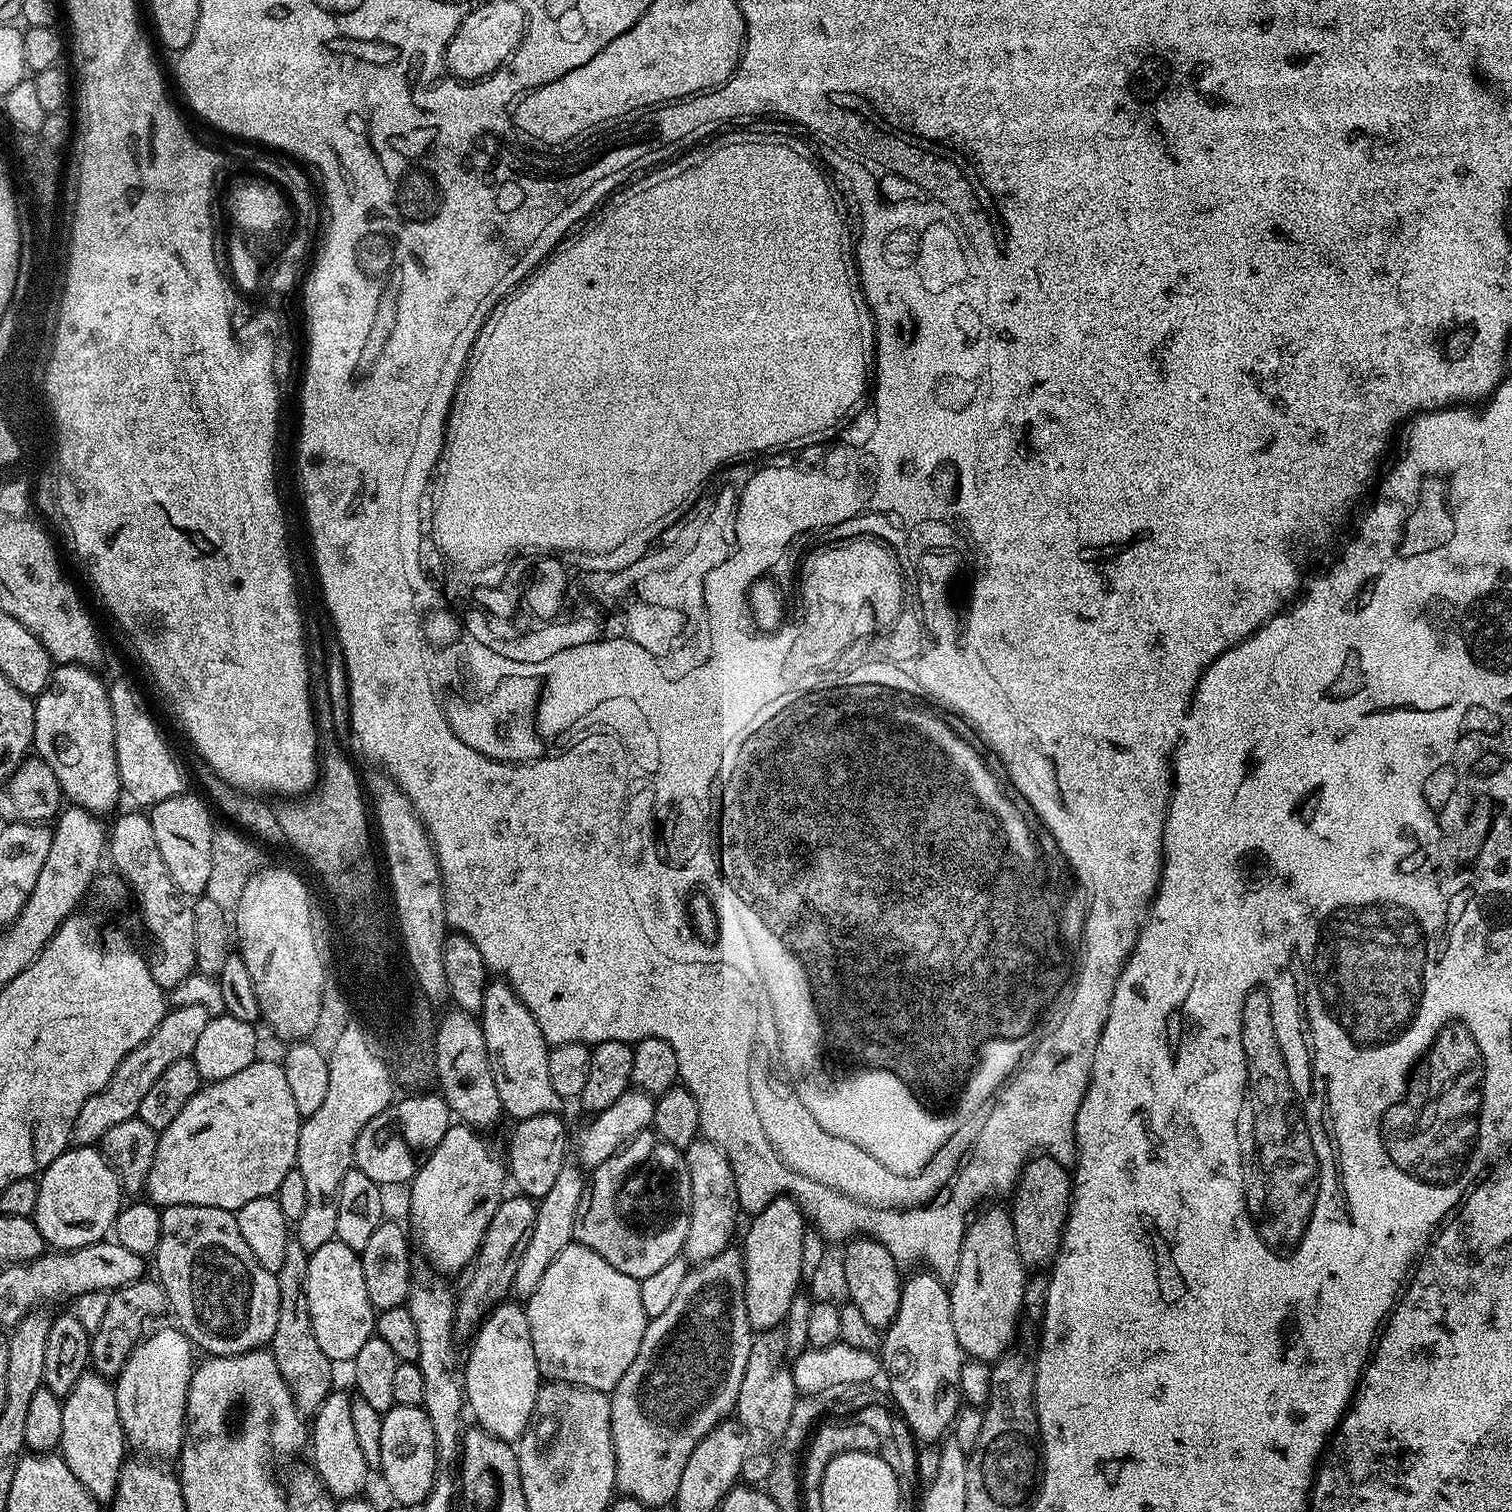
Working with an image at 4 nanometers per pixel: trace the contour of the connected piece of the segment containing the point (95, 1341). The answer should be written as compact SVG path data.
M159 1279L135 1280L115 1289L106 1302L106 1315L102 1318L98 1330L90 1336L92 1341L90 1364L94 1371L105 1378L119 1376L122 1366L126 1366L128 1355L136 1349L138 1341L145 1335L144 1323L147 1320L158 1319L163 1312L166 1312L166 1297Z

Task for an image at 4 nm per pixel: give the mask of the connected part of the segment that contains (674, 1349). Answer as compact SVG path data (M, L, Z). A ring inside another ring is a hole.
M729 1246L717 1256L689 1267L686 1278L682 1278L682 1287L678 1289L678 1295L670 1301L670 1306L663 1314L649 1319L646 1330L642 1334L642 1346L638 1346L638 1358L634 1358L634 1362L630 1362L630 1370L626 1370L626 1374L622 1374L622 1382L618 1382L618 1386L610 1393L612 1402L610 1430L616 1455L616 1487L625 1497L642 1502L652 1510L656 1510L659 1504L671 1505L675 1501L678 1494L678 1482L682 1482L682 1470L686 1470L686 1461L694 1452L694 1446L711 1428L718 1427L721 1422L727 1421L733 1415L738 1402L738 1390L742 1390L742 1374L746 1374L746 1358L750 1358L750 1346L753 1339L754 1329L748 1320L746 1302L744 1301L744 1258L741 1249Z

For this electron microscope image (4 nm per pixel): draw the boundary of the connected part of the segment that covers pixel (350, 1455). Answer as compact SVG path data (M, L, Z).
M334 1390L322 1402L322 1406L314 1413L310 1424L310 1452L314 1471L324 1483L328 1493L337 1501L350 1500L361 1495L360 1492L368 1484L370 1469L366 1458L362 1458L362 1449L358 1447L358 1437L354 1434L354 1421L350 1415L352 1396L349 1393Z

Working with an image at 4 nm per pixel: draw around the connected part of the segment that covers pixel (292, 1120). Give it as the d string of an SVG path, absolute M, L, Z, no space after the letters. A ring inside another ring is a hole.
M258 1058L253 1064L246 1066L246 1070L238 1070L238 1074L234 1074L231 1078L205 1083L196 1091L194 1098L190 1098L190 1102L186 1102L186 1106L182 1106L182 1110L178 1110L178 1118L174 1118L174 1122L170 1122L170 1126L166 1126L159 1133L154 1150L154 1162L150 1166L146 1185L147 1199L161 1209L175 1204L189 1204L190 1206L214 1206L235 1214L242 1206L246 1206L246 1202L254 1202L254 1198L275 1196L278 1186L282 1186L282 1178L286 1178L286 1174L290 1174L290 1170L296 1167L301 1123L302 1118L298 1114L298 1106L294 1106L294 1097L290 1086L286 1083L283 1063L276 1061L275 1064L272 1060Z

